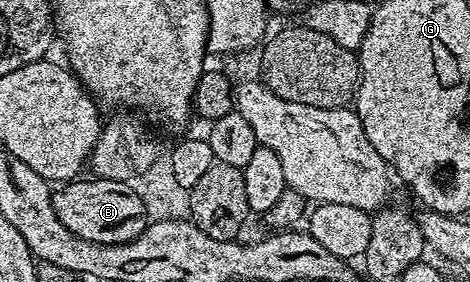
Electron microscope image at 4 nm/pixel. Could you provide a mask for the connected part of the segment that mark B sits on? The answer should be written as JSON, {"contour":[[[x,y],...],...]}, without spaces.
{"contour":[[[78,177],[68,183],[60,184],[53,191],[53,209],[55,217],[71,229],[83,241],[96,243],[126,243],[147,226],[146,211],[143,201],[137,193],[128,188],[123,181],[98,179],[96,177]]]}

